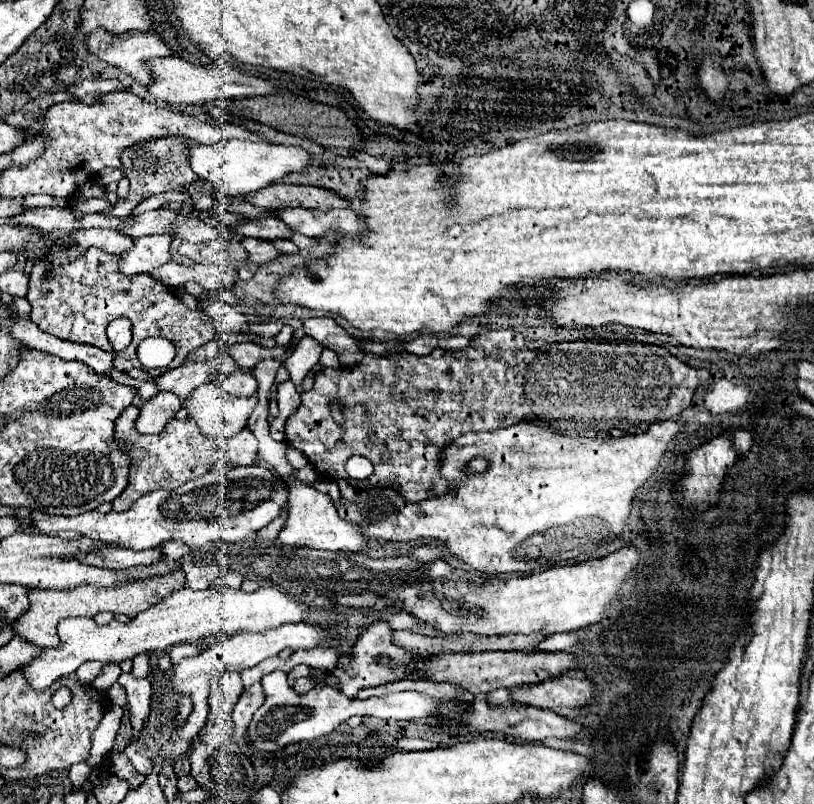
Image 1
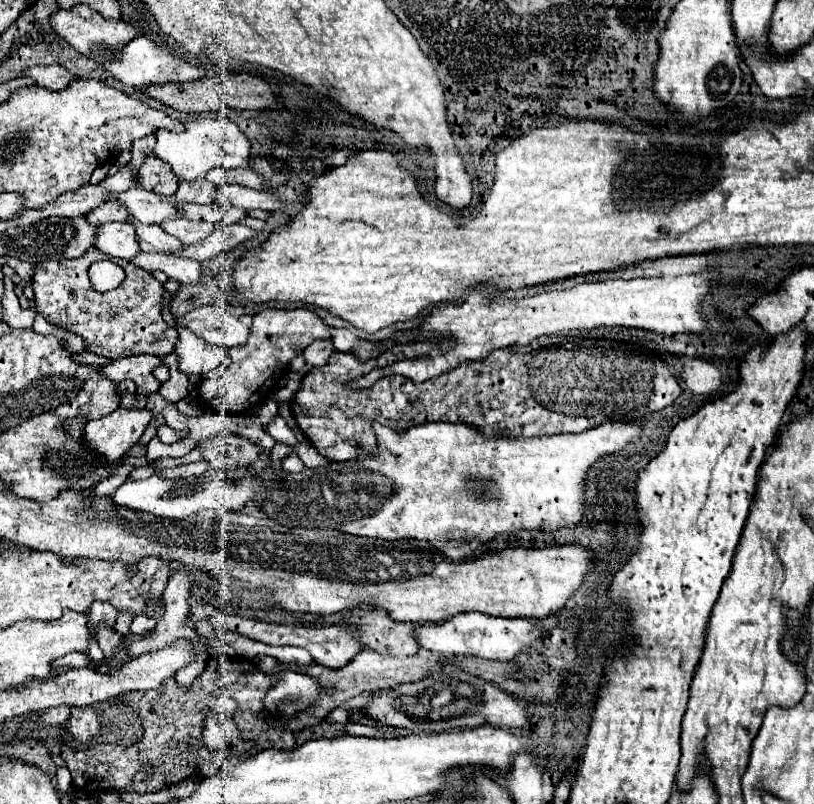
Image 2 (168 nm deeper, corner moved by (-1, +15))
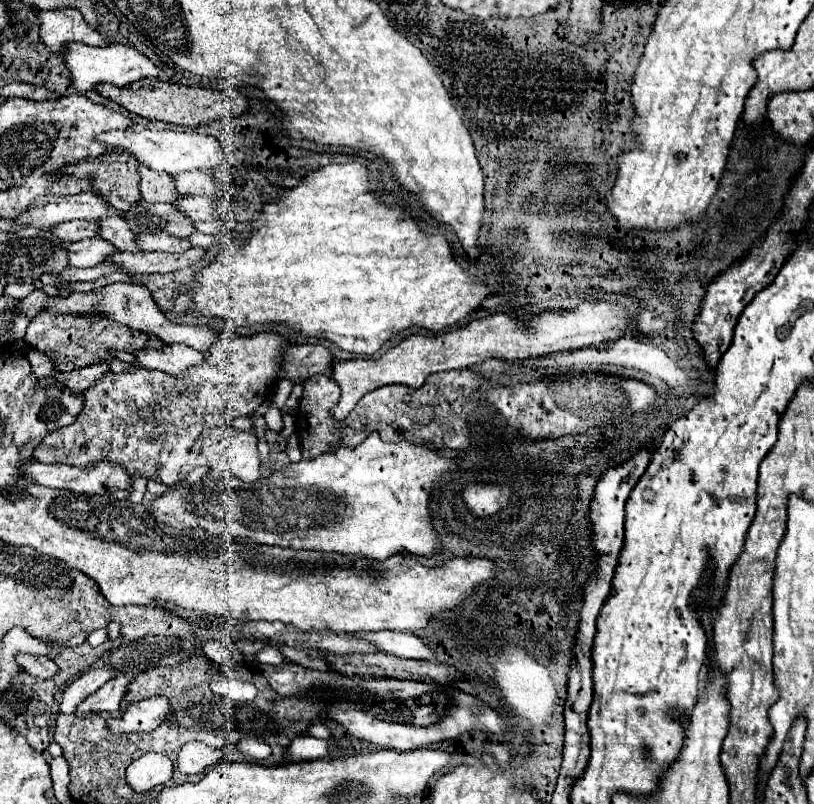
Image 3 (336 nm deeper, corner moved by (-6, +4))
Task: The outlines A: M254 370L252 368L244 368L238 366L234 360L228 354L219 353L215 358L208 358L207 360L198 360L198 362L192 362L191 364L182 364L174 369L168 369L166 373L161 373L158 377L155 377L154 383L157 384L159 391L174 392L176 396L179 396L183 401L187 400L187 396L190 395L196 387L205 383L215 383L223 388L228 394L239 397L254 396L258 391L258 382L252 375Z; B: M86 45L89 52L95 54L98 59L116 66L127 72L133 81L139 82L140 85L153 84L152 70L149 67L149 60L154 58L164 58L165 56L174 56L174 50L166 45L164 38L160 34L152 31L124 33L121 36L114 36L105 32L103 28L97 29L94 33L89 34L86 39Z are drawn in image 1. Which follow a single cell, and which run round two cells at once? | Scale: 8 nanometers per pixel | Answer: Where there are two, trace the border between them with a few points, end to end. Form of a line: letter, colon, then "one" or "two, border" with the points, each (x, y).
A: two, border (251, 375), (245, 371), (237, 371), (229, 374), (220, 374), (214, 381)
B: one

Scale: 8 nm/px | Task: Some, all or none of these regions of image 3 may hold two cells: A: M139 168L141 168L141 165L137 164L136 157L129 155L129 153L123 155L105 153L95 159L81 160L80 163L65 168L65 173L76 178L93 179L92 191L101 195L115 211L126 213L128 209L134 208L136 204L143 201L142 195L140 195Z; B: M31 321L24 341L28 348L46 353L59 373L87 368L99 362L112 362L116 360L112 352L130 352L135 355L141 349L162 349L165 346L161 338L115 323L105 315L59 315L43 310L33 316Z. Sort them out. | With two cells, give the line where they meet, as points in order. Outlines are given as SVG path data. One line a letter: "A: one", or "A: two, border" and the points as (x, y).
A: one
B: one

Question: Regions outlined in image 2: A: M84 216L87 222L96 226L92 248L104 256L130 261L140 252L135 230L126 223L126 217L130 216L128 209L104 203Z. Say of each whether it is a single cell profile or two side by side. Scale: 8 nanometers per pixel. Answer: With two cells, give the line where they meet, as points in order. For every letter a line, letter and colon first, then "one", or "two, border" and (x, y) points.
A: two, border (125, 222), (107, 221), (96, 226)

